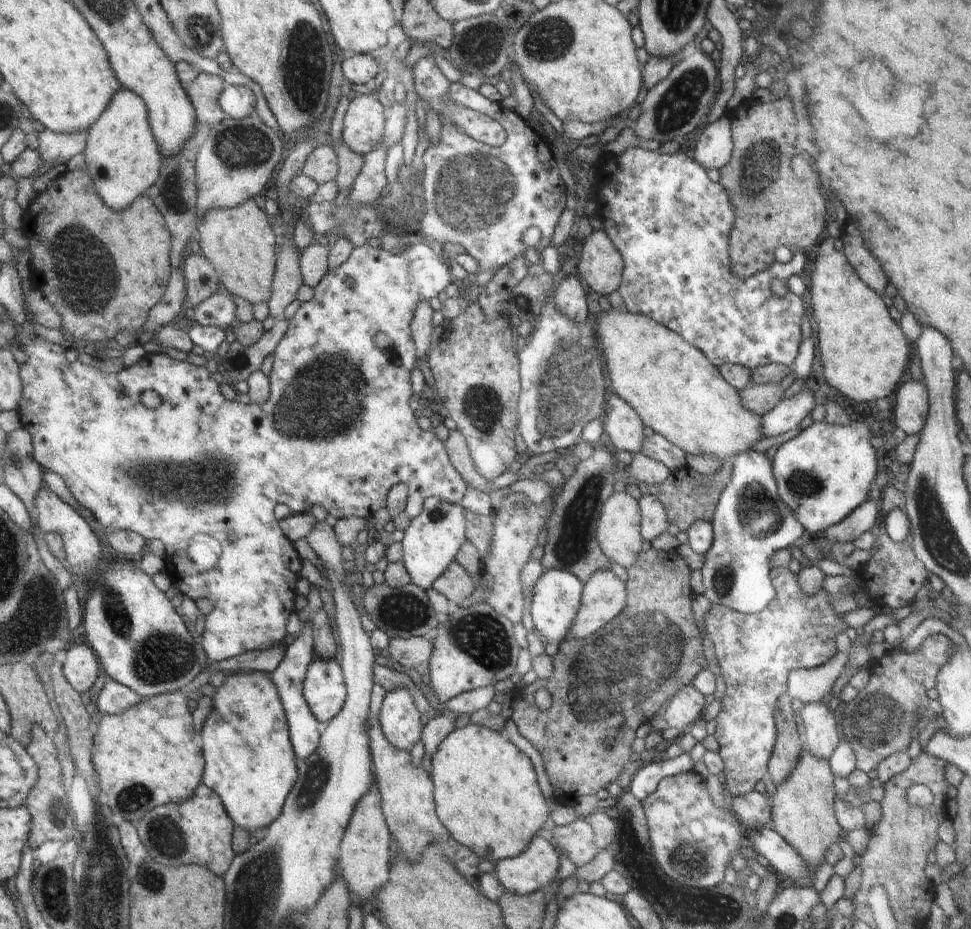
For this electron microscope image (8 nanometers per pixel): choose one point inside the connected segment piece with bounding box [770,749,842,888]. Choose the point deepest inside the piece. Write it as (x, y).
(803, 809)

